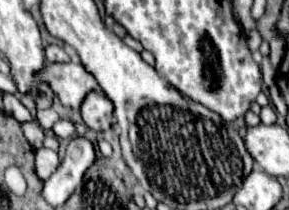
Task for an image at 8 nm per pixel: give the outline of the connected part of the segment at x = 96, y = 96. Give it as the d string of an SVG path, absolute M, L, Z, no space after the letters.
M91 91L81 103L81 117L85 125L93 131L105 131L111 127L113 103L101 91Z

